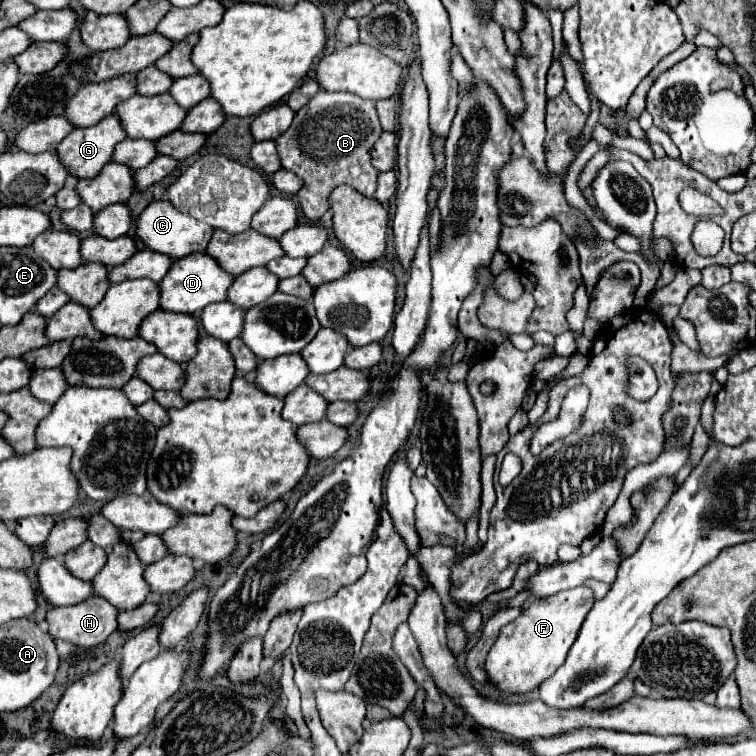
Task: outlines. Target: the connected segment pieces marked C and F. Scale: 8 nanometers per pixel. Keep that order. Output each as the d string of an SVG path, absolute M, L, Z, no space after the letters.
M152 201L142 211L136 233L138 233L138 239L142 239L146 243L148 249L170 255L174 259L180 259L180 257L186 257L196 251L206 251L214 229L210 225L204 225L202 221L194 221L194 217L178 211L170 201Z
M576 587L570 591L560 591L546 599L532 601L518 619L502 627L498 641L492 645L486 671L490 681L500 689L502 697L530 693L542 681L554 675L554 671L564 663L578 631L594 605L594 593L588 587Z

